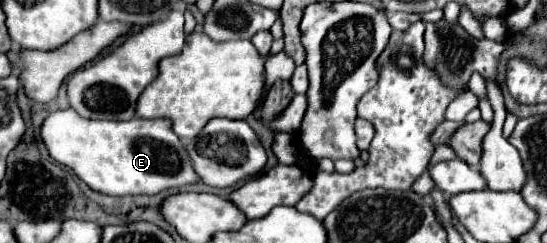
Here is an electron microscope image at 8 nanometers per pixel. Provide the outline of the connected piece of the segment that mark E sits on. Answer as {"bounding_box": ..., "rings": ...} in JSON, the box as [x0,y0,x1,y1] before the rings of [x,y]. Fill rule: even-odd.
{"bounding_box":[41,109,201,195],"rings":[[[65,109],[45,119],[41,137],[53,159],[73,169],[91,189],[105,195],[157,195],[165,189],[201,181],[169,119],[99,121],[83,119],[75,109]]]}

